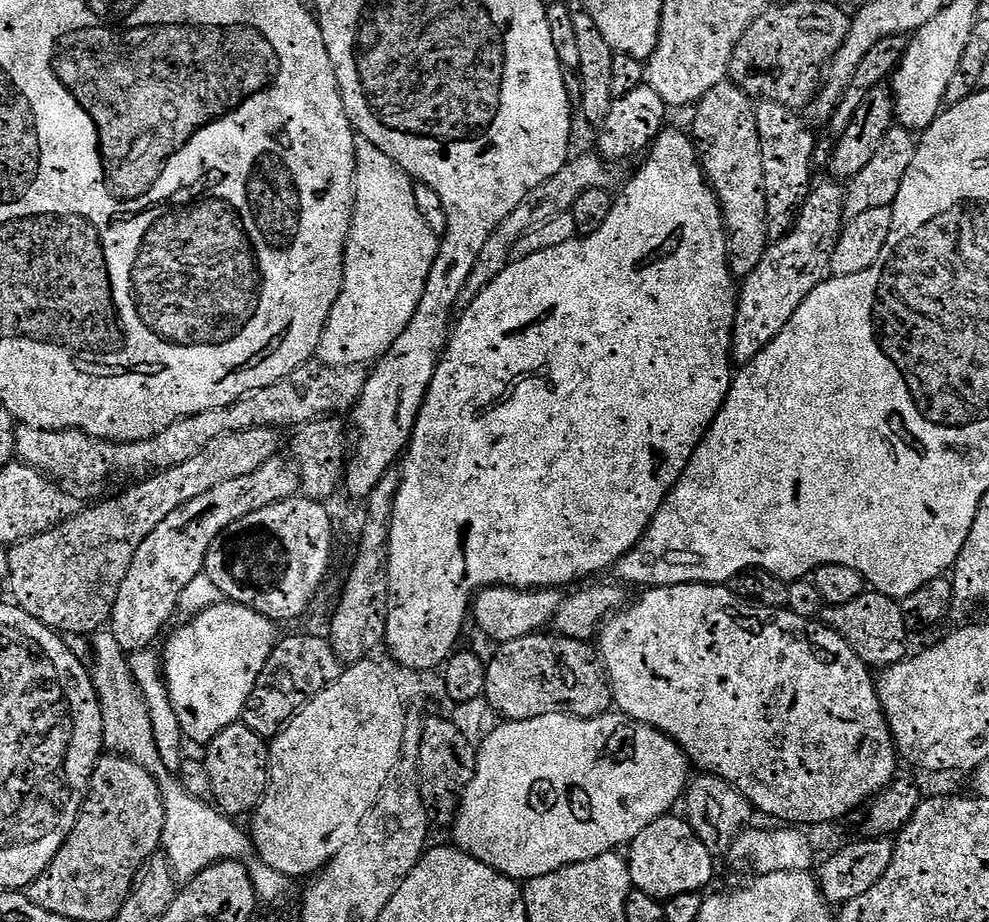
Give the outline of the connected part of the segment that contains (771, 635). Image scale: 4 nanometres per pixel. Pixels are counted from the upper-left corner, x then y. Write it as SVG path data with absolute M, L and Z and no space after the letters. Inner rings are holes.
M675 584L669 588L650 588L637 604L629 603L623 610L617 611L598 633L598 655L608 674L613 705L623 715L649 724L670 737L689 761L695 767L696 764L700 767L701 773L721 776L726 783L733 784L757 813L765 812L776 819L773 821L788 826L828 824L831 820L840 820L859 804L867 805L873 797L883 793L897 775L898 749L888 728L888 719L880 707L880 695L876 693L874 676L871 676L873 673L862 662L862 658L850 650L848 643L824 623L798 618L798 614L789 612L787 607L762 608L755 603L745 602L730 589L718 584ZM830 686L848 686L850 692L830 692Z

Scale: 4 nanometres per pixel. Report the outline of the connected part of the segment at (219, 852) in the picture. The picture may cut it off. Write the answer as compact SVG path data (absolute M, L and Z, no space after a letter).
M137 687L130 688L130 692L97 692L96 697L102 710L105 749L109 753L133 760L158 782L164 799L162 852L168 857L168 865L173 873L181 881L187 882L193 876L202 874L202 870L223 860L242 860L247 862L257 901L264 903L265 900L266 903L272 904L275 900L282 899L288 892L290 878L286 874L278 874L278 870L270 870L270 866L266 866L258 858L253 858L254 845L251 835L245 829L243 832L233 817L224 815L209 801L190 798L190 794L186 794L186 790L180 785L179 779L162 764L143 690Z

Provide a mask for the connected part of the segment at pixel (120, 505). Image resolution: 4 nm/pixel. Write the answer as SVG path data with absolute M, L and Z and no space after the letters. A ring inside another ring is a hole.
M251 428L226 434L222 438L214 438L214 442L198 450L194 458L173 468L157 471L144 478L149 480L126 489L121 496L112 496L93 508L85 507L56 528L40 532L20 544L11 545L6 552L8 584L12 587L13 596L11 599L23 612L38 618L38 622L42 622L57 633L73 632L88 636L100 632L111 621L112 607L126 578L126 570L130 570L130 562L134 562L138 546L146 542L149 534L162 522L166 522L166 518L170 518L174 510L186 506L186 502L194 502L198 494L206 494L206 490L214 490L214 486L222 486L222 482L242 478L242 474L254 474L258 466L270 462L281 451L280 436L281 433L274 428Z

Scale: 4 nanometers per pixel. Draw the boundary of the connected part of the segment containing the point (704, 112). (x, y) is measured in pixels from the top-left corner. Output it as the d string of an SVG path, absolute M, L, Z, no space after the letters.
M734 82L714 86L695 105L696 121L692 124L690 136L697 145L700 166L715 192L720 208L724 212L724 226L728 234L728 265L732 267L733 277L743 278L755 270L762 262L764 251L770 243L768 239L768 211L764 193L764 171L762 170L762 146L758 138L758 122L753 97L747 96Z

